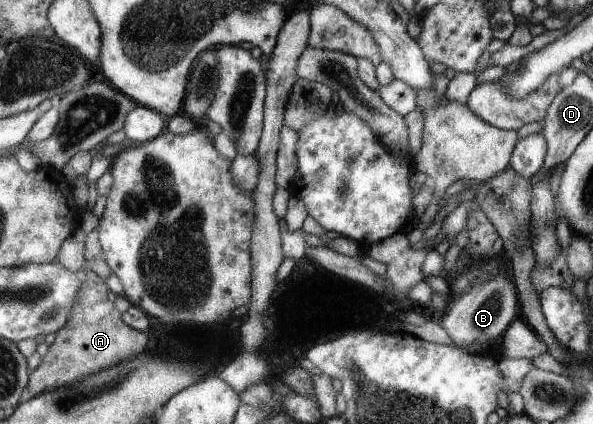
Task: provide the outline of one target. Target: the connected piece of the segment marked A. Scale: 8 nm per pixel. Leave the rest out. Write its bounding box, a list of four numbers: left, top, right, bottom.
[32,269,148,394]

